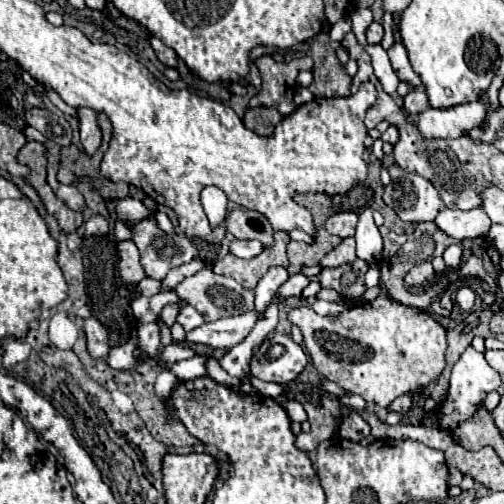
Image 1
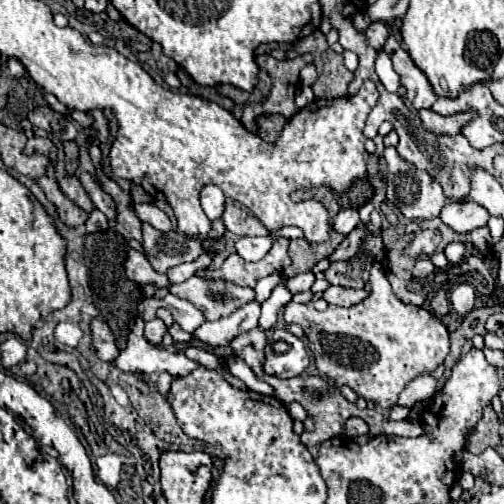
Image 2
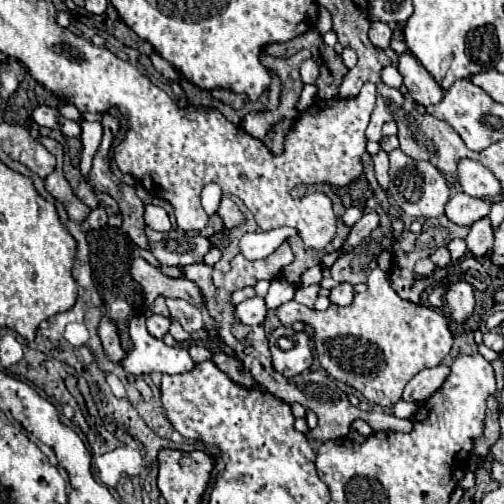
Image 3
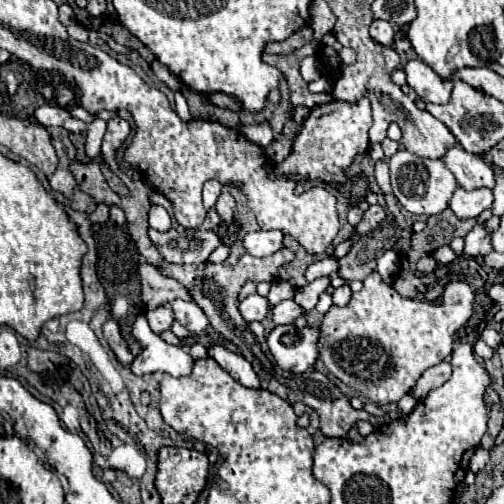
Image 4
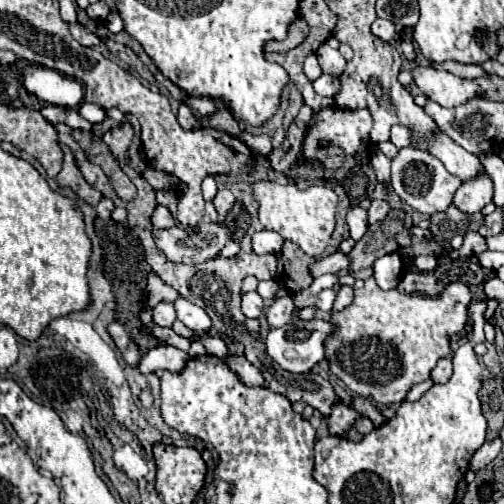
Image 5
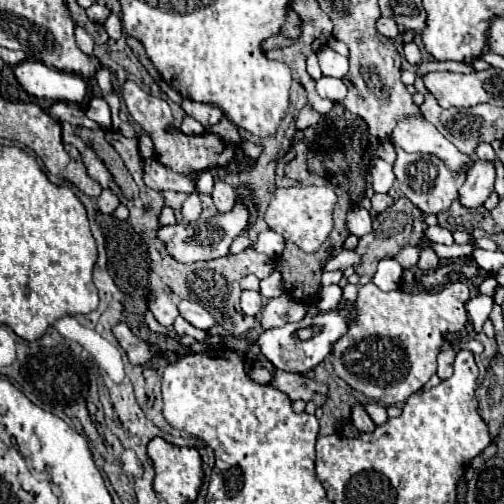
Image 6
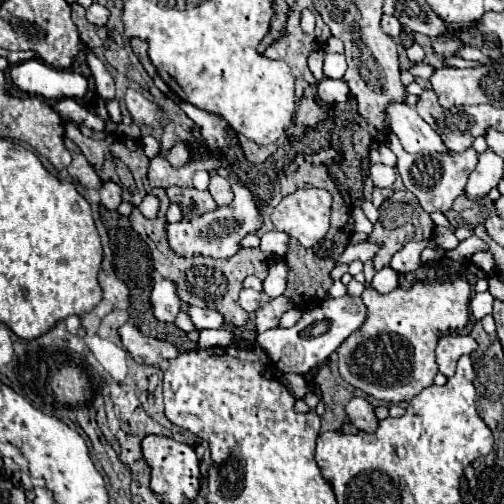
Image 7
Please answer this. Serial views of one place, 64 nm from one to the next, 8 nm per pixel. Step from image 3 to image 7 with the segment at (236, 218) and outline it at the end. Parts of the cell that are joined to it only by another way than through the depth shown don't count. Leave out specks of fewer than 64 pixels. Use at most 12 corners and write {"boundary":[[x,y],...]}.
{"boundary":[[216,172],[210,178],[210,194],[218,206],[234,198],[230,182]]}

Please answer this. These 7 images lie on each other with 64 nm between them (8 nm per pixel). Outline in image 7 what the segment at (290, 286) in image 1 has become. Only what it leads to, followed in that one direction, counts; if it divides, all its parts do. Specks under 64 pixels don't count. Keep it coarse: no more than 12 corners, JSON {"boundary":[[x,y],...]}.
{"boundary":[[370,242],[346,246],[336,264],[372,260],[380,246]]}

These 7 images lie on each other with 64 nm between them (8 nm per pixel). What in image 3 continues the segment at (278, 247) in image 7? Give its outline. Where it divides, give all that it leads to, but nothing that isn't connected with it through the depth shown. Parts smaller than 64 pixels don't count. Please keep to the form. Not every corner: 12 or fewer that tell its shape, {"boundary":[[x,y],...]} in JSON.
{"boundary":[[282,226],[240,238],[246,260],[270,256],[296,230]]}

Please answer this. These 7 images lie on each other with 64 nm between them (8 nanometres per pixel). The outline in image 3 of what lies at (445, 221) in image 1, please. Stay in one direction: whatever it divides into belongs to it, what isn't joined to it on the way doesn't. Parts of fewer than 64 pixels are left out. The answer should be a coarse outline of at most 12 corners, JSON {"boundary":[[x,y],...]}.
{"boundary":[[454,192],[446,218],[458,226],[472,226],[486,218],[490,206]]}

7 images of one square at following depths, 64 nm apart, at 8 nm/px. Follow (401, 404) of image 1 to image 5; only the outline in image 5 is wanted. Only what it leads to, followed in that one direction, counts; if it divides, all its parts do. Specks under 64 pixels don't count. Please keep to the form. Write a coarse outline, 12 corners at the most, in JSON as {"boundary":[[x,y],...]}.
{"boundary":[[440,360],[430,372],[434,384],[444,384],[452,376],[452,360]]}

